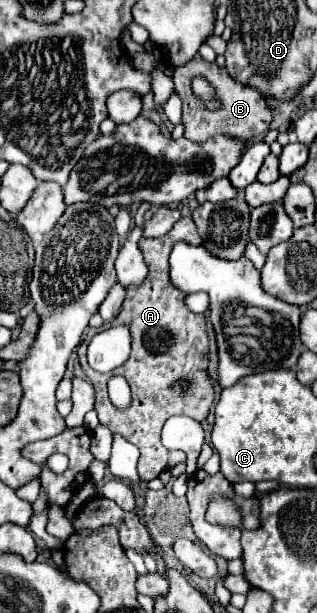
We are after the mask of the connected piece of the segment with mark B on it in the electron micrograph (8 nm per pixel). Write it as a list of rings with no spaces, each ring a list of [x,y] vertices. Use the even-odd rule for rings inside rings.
[[[198,55],[196,59],[192,59],[192,63],[176,67],[172,71],[172,81],[176,85],[176,93],[180,95],[182,107],[184,107],[182,123],[186,127],[186,131],[184,131],[186,139],[190,139],[194,143],[204,143],[212,135],[228,135],[228,137],[234,137],[238,141],[250,143],[252,139],[258,139],[262,133],[268,131],[268,125],[272,121],[272,113],[270,113],[268,103],[262,99],[262,95],[256,89],[244,87],[244,85],[232,81],[224,67],[218,67],[216,63],[208,63]],[[198,75],[204,77],[214,87],[214,95],[220,101],[218,109],[212,111],[212,109],[204,107],[204,101],[192,91],[192,79]]]

